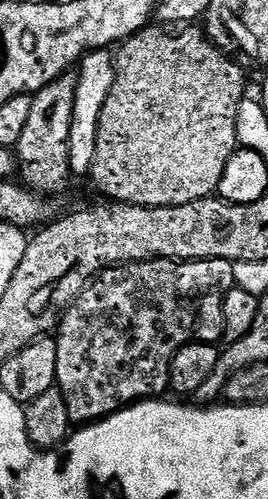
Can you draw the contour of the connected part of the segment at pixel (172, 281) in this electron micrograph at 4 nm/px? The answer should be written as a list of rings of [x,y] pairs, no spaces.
[[[151,258],[148,262],[126,262],[122,266],[114,266],[97,274],[91,283],[85,286],[79,298],[64,311],[55,331],[54,337],[58,348],[58,372],[56,373],[56,386],[66,400],[68,421],[72,424],[91,424],[102,418],[109,418],[117,414],[126,406],[145,400],[156,400],[169,393],[168,369],[172,363],[174,352],[188,342],[219,343],[224,336],[224,321],[222,320],[222,304],[226,296],[234,287],[234,268],[231,262],[217,258],[198,258],[195,262],[173,260],[170,258]]]

